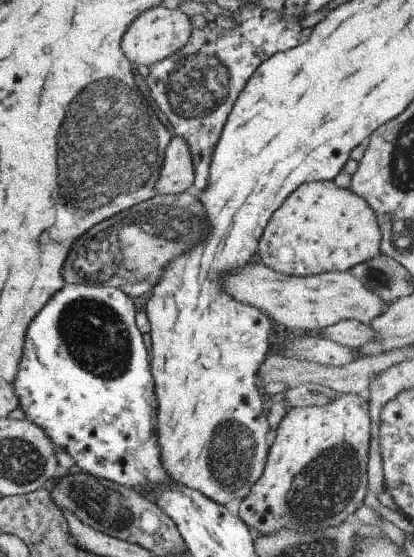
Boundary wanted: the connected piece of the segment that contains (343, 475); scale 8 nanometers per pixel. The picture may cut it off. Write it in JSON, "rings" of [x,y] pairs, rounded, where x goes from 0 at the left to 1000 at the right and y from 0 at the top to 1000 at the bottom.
{"rings":[[[816,706],[816,715],[812,715],[802,725],[787,725],[787,729],[705,731],[698,734],[674,759],[671,768],[662,774],[655,803],[647,810],[647,826],[643,826],[643,837],[638,837],[638,847],[633,847],[633,858],[623,858],[623,865],[609,873],[599,894],[589,894],[589,898],[582,899],[577,928],[585,932],[585,937],[589,937],[604,952],[606,948],[621,952],[628,962],[652,962],[652,959],[671,955],[676,948],[700,948],[700,952],[715,952],[715,955],[763,955],[766,952],[787,952],[787,948],[802,948],[802,944],[826,941],[845,923],[855,923],[860,916],[879,908],[889,873],[889,811],[896,794],[896,750],[891,736],[891,722],[874,718],[870,711],[821,706]]]}

